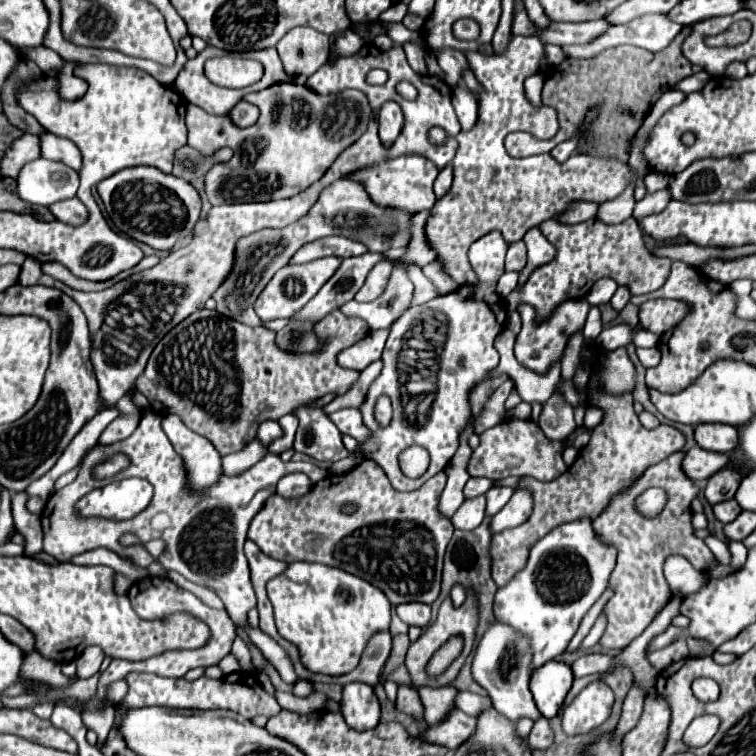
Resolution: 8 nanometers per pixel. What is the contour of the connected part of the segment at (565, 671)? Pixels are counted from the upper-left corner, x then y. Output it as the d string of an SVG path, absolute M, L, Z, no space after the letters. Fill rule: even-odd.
M550 660L532 672L530 692L544 718L554 718L558 714L568 690L572 688L572 680L570 666L558 660Z

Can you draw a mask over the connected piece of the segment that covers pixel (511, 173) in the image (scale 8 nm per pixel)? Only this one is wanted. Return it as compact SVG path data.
M514 36L506 48L506 52L484 56L480 52L464 52L470 70L474 72L476 80L480 82L482 90L478 92L478 120L470 132L458 134L458 152L454 156L454 182L446 196L442 196L430 210L430 216L426 220L426 242L436 252L436 258L442 262L446 274L454 278L456 284L478 284L478 278L474 270L468 266L468 246L478 240L480 236L498 230L502 232L506 244L514 244L524 238L524 234L540 222L540 218L554 218L568 210L570 202L586 200L604 204L612 198L616 198L632 178L630 166L622 164L614 158L594 158L594 156L570 156L566 164L558 164L550 154L538 154L528 158L512 158L504 148L504 138L510 132L530 132L540 140L550 140L558 132L558 118L554 108L548 106L532 106L524 92L524 80L530 74L536 74L540 68L540 56L544 52L544 46L538 38L524 38Z

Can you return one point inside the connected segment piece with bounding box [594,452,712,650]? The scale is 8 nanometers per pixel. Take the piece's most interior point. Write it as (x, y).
(642, 544)

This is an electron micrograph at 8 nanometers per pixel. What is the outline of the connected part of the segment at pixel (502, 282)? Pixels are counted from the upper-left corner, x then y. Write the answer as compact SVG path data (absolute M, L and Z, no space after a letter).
M504 272L498 280L498 296L506 298L518 284L518 274L516 272Z

